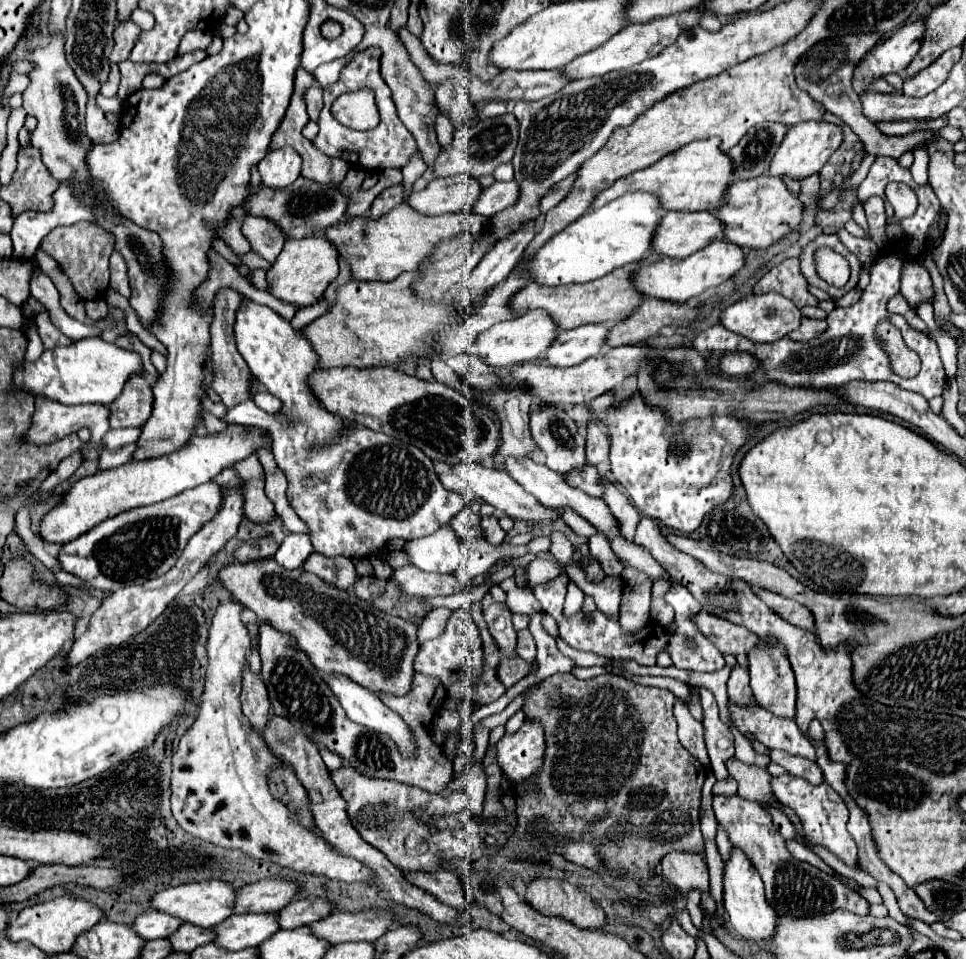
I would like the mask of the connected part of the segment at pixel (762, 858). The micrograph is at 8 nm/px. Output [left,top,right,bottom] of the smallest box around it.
[713,794,869,916]

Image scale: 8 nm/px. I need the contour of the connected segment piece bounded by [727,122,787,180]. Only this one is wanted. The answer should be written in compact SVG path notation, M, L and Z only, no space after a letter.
M765 122L753 126L737 146L727 154L733 160L733 174L737 180L761 176L769 166L769 158L777 152L777 144L785 138L787 128L777 122Z

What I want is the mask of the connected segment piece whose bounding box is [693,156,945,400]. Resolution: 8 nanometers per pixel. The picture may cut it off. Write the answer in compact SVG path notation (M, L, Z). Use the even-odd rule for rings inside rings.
M883 156L875 158L873 166L869 168L867 178L859 184L859 198L861 200L865 200L869 196L885 198L885 186L889 182L905 182L909 188L913 188L915 194L917 194L919 206L917 206L913 216L901 220L905 240L887 246L885 254L875 260L873 270L871 270L871 284L863 290L859 302L855 302L849 308L835 308L827 316L827 324L829 324L827 330L819 338L813 338L809 342L793 342L791 338L785 336L785 338L777 340L775 344L753 344L747 338L725 330L723 326L711 326L711 328L699 332L693 338L693 348L703 354L705 362L707 362L707 374L709 376L721 374L719 358L723 354L727 354L727 352L749 352L749 354L755 354L759 368L753 374L735 376L735 378L737 380L751 380L751 382L755 382L755 386L763 386L765 382L777 382L777 384L783 384L787 388L799 386L799 388L813 388L813 390L819 390L819 388L839 390L839 388L845 388L853 380L861 380L861 382L893 382L895 386L901 386L903 390L909 390L909 392L917 392L927 400L933 398L933 396L941 396L943 386L945 386L945 370L943 370L943 364L941 364L941 358L939 358L937 344L929 336L909 328L909 324L905 322L903 316L889 314L887 308L885 308L887 300L899 292L901 266L903 266L901 258L903 256L917 258L921 252L925 252L929 226L939 218L939 202L937 202L937 196L933 194L933 188L929 184L927 186L915 184L913 178L911 178L911 172L907 168L901 168L897 160L883 158ZM883 318L891 318L891 322L901 330L901 336L903 336L907 348L917 352L919 358L921 358L921 372L911 380L905 380L905 378L891 372L889 358L881 350L879 342L875 340L875 326Z

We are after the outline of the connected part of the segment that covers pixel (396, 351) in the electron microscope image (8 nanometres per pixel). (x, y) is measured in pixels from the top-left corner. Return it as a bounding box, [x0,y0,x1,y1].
[299,272,529,368]

